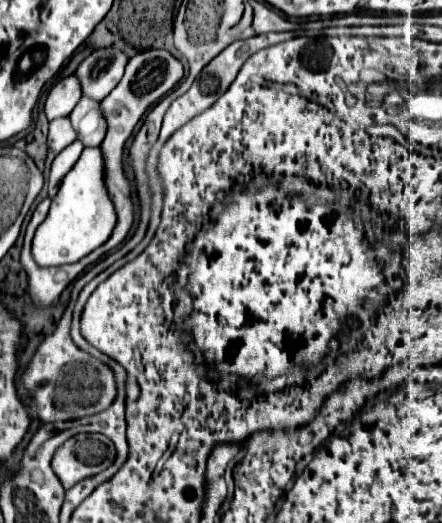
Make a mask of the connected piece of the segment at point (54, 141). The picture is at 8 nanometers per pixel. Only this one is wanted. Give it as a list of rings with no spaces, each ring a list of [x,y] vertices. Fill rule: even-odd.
[[[56,118],[50,122],[50,134],[48,134],[48,144],[50,148],[58,154],[60,150],[64,150],[68,144],[72,144],[76,140],[76,132],[70,124],[70,118]]]

